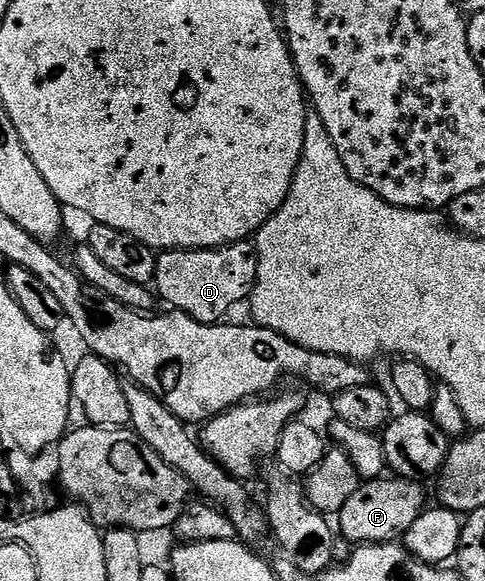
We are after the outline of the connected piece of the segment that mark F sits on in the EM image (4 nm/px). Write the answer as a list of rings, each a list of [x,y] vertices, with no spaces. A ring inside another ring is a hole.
[[[386,479],[362,480],[356,494],[352,494],[348,502],[344,502],[337,514],[337,531],[354,546],[392,544],[401,541],[408,534],[412,522],[416,522],[416,518],[420,518],[420,514],[428,507],[426,492],[418,480]]]

